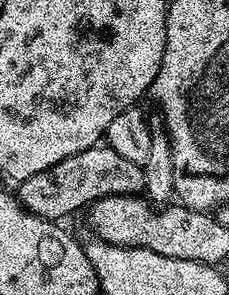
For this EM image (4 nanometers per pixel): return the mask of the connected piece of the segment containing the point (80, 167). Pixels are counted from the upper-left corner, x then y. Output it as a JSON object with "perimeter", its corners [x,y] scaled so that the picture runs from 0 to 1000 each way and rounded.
{"perimeter":[[[424,492],[376,505],[358,519],[323,519],[323,532],[288,532],[288,546],[253,546],[253,559],[218,559],[218,573],[183,573],[183,586],[157,586],[140,600],[114,600],[79,620],[79,671],[87,688],[127,715],[188,742],[279,749],[293,729],[328,715],[362,719],[371,708],[424,688],[445,668],[485,661],[607,664],[629,644],[629,569],[585,546],[550,546],[520,519],[498,519],[463,492]]]}

